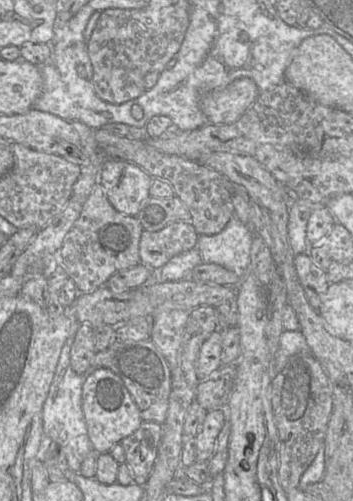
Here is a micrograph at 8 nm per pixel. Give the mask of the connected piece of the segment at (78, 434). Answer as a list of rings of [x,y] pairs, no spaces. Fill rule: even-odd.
[[[73,317],[70,335],[62,348],[49,394],[43,405],[44,436],[46,440],[50,440],[61,447],[68,466],[75,472],[79,472],[83,460],[94,450],[89,439],[82,409],[82,391],[85,375],[77,374],[71,367],[71,347],[80,325],[81,324]]]

